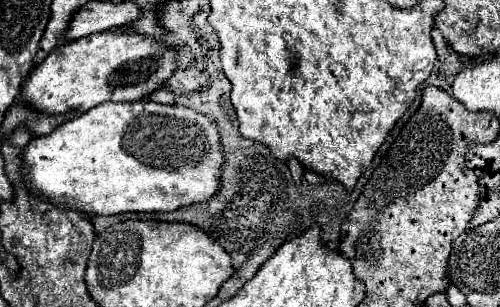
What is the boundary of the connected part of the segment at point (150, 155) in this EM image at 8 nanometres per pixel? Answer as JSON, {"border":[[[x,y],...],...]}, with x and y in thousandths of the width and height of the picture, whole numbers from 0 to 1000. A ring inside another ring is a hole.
{"border":[[[280,322],[268,336],[204,336],[172,368],[164,368],[160,381],[148,381],[132,401],[124,401],[120,414],[112,414],[104,433],[84,440],[84,446],[68,446],[44,492],[40,505],[40,570],[44,570],[44,596],[56,622],[60,642],[76,648],[76,655],[92,655],[104,668],[132,668],[148,687],[160,687],[168,700],[236,700],[236,694],[260,694],[260,687],[352,687],[368,668],[384,668],[384,661],[400,661],[412,642],[424,642],[436,616],[436,577],[440,577],[440,544],[448,531],[444,511],[444,485],[440,472],[432,472],[432,401],[420,394],[416,381],[408,381],[404,368],[392,368],[388,355],[376,349],[352,349],[352,342],[320,342],[320,336],[304,336],[296,322]]]}

